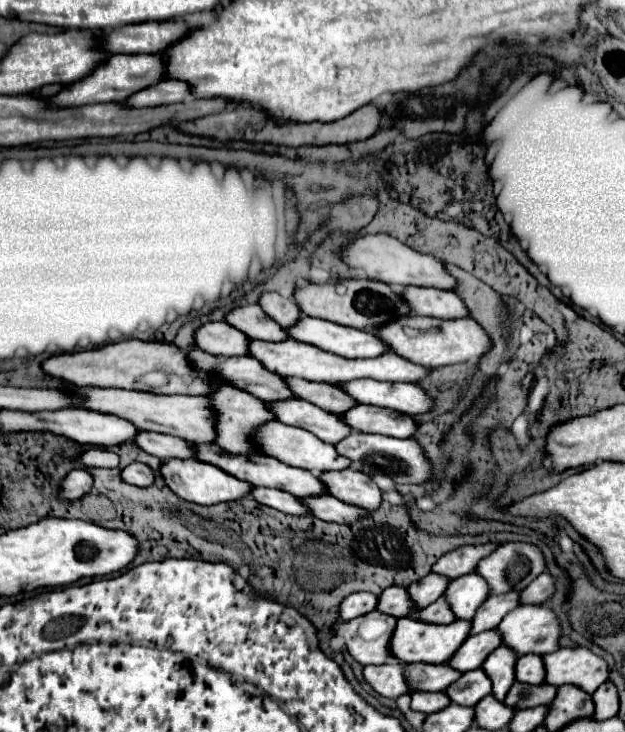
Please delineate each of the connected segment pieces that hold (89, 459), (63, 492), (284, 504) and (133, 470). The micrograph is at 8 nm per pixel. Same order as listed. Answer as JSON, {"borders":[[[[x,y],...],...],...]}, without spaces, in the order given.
{"borders":[[[[92,447],[88,451],[82,451],[76,457],[76,461],[82,467],[104,467],[104,469],[118,467],[118,455],[114,455],[110,451],[104,451],[104,449],[98,449],[98,447]]],[[[72,469],[58,485],[58,499],[60,501],[74,501],[80,499],[86,491],[90,491],[92,477],[86,473],[86,469]]],[[[254,487],[254,491],[250,491],[250,497],[254,497],[254,501],[258,501],[260,505],[274,507],[274,509],[290,513],[290,515],[310,515],[310,511],[306,511],[306,507],[300,507],[300,501],[294,495],[280,491],[280,489]]],[[[130,463],[128,467],[124,467],[120,471],[120,475],[122,475],[122,479],[126,483],[132,483],[136,487],[146,487],[146,485],[150,485],[154,481],[152,469],[148,465],[144,465],[144,463]]]]}

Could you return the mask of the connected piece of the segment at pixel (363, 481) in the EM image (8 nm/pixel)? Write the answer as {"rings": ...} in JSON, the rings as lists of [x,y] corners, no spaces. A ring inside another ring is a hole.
{"rings":[[[342,469],[342,471],[326,471],[320,473],[322,483],[330,487],[330,495],[336,499],[348,499],[346,503],[362,507],[362,509],[378,509],[382,501],[382,491],[378,485],[364,473]]]}

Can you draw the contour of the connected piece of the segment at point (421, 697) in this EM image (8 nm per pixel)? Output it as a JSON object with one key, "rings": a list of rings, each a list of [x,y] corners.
{"rings":[[[414,691],[412,693],[412,703],[410,707],[414,711],[420,711],[424,715],[430,715],[430,713],[436,713],[436,711],[442,711],[444,707],[450,705],[450,699],[444,691],[438,691],[438,693],[424,693],[424,691]]]}

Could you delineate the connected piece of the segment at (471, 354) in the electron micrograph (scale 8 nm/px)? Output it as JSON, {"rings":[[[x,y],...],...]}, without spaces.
{"rings":[[[410,315],[410,319],[396,319],[396,323],[388,323],[386,327],[382,327],[382,331],[374,331],[374,335],[378,335],[378,339],[384,339],[382,343],[390,347],[390,353],[398,353],[404,359],[410,359],[412,363],[424,367],[476,361],[490,347],[488,335],[474,319],[430,319]]]}

